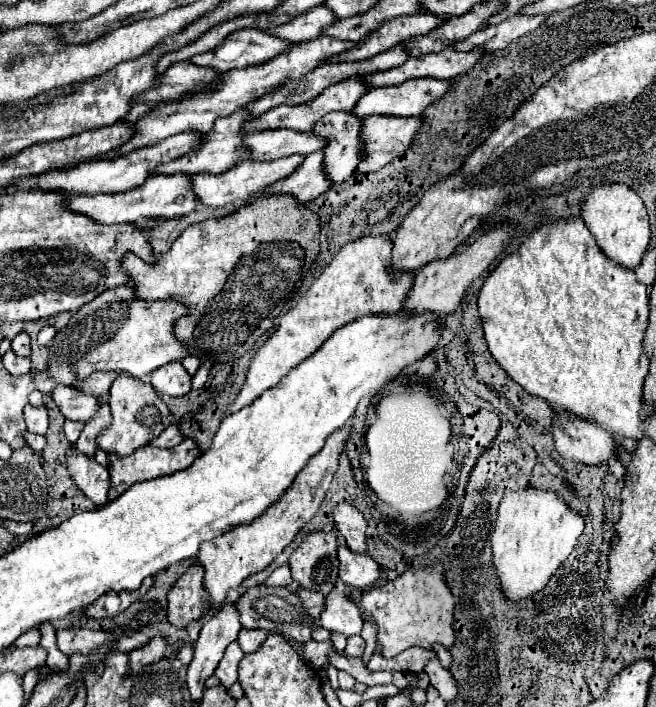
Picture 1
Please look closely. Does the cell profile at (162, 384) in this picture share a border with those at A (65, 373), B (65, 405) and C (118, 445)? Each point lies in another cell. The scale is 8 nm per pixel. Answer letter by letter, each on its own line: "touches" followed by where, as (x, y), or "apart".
A: touches (165, 364)
B: apart
C: touches (156, 390)

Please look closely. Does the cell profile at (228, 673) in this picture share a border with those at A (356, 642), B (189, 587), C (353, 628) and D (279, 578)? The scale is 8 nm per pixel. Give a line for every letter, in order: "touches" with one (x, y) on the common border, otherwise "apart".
A: apart
B: apart
C: apart
D: apart

